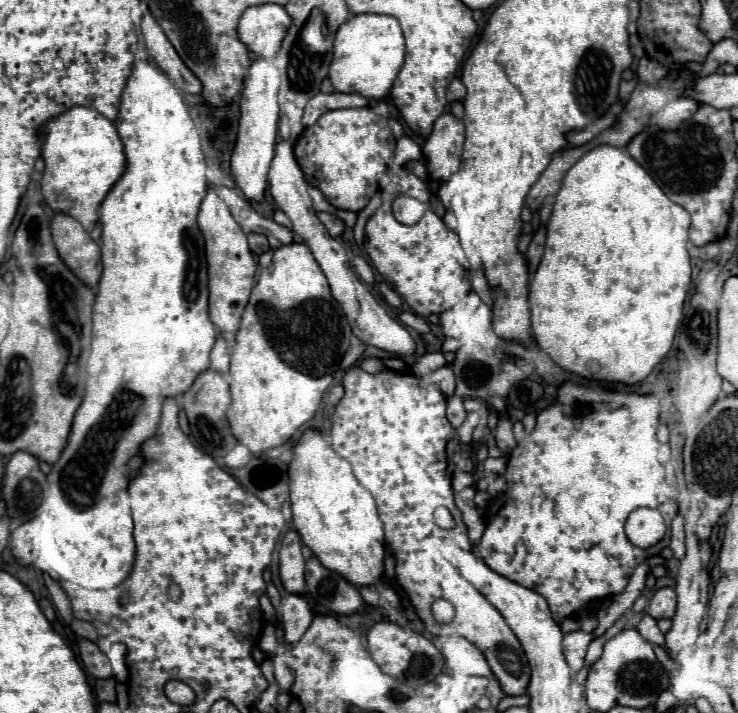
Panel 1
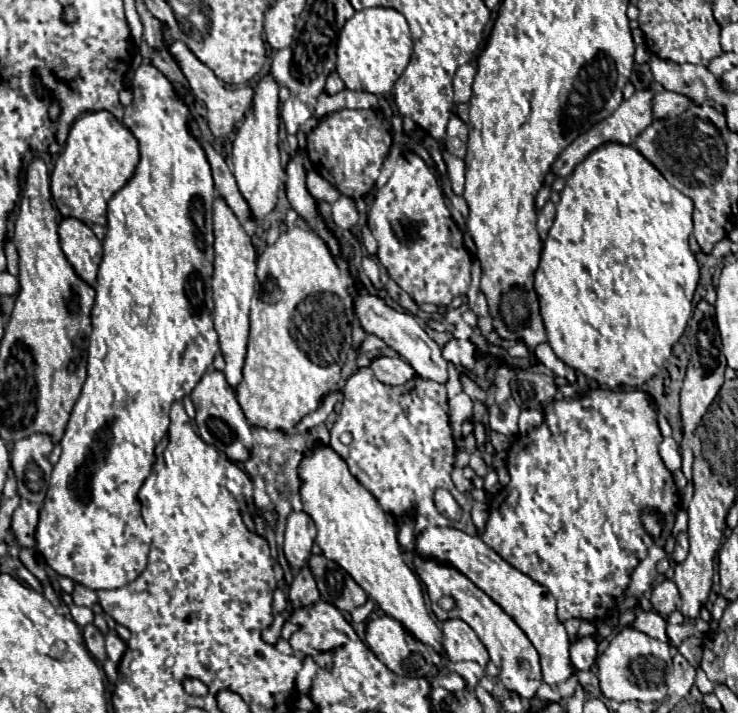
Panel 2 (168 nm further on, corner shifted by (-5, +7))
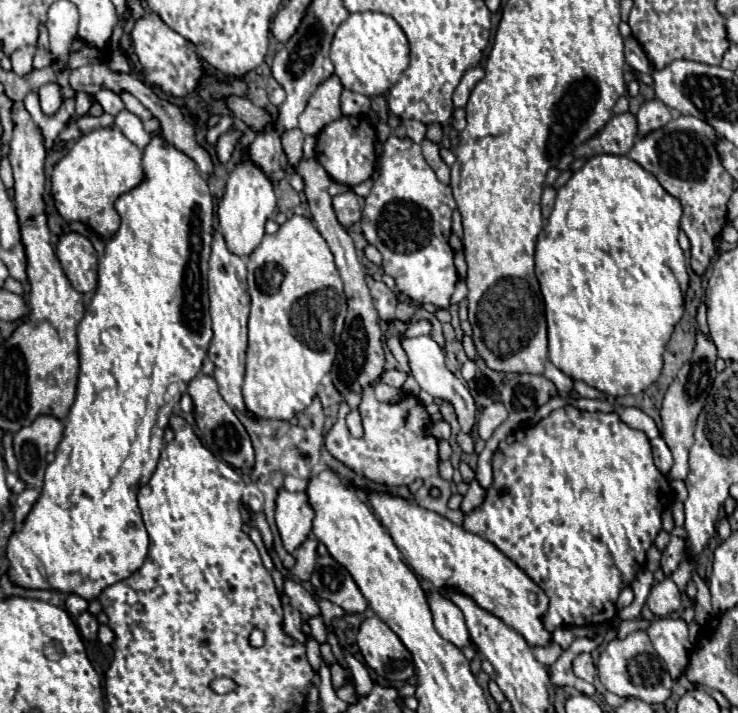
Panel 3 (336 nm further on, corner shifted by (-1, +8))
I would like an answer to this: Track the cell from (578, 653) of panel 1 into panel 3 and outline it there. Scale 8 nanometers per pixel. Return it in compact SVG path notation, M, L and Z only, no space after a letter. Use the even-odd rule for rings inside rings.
M579 654L573 660L573 672L575 672L577 678L593 682L593 678L595 678L595 664L593 664L591 654Z

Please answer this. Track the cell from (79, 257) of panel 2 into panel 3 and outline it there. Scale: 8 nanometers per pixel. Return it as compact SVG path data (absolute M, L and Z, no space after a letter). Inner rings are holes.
M61 232L57 258L77 292L85 294L97 288L97 252L85 236L77 232Z

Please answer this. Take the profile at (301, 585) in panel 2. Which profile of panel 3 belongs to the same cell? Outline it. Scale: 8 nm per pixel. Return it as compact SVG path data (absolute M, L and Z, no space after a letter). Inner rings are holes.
M305 540L297 550L295 550L295 568L293 568L293 576L299 582L309 582L311 572L315 568L315 548L317 542L315 540Z

